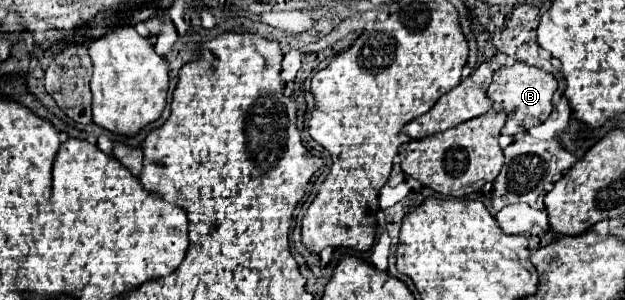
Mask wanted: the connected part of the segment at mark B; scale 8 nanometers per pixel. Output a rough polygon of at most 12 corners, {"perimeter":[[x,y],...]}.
{"perimeter":[[524,62],[498,68],[486,96],[514,136],[552,112],[558,82]]}

